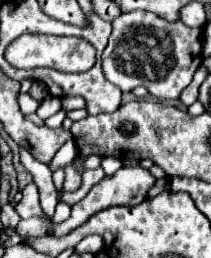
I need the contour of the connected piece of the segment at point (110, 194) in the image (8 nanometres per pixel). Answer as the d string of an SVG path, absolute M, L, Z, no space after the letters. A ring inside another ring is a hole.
M123 166L121 170L115 172L115 176L111 176L111 178L105 176L99 184L95 184L95 186L91 188L91 192L89 192L81 202L77 202L77 204L73 206L69 220L65 220L65 222L61 222L61 224L57 224L57 226L51 226L51 228L53 228L53 236L65 236L65 234L69 234L73 228L77 228L79 224L87 222L95 212L99 212L99 210L103 210L103 208L111 208L111 206L135 206L135 204L139 204L139 202L145 200L147 192L149 192L153 186L155 186L155 178L151 176L149 170L145 170L145 168L141 168L141 166L137 166L137 168Z

